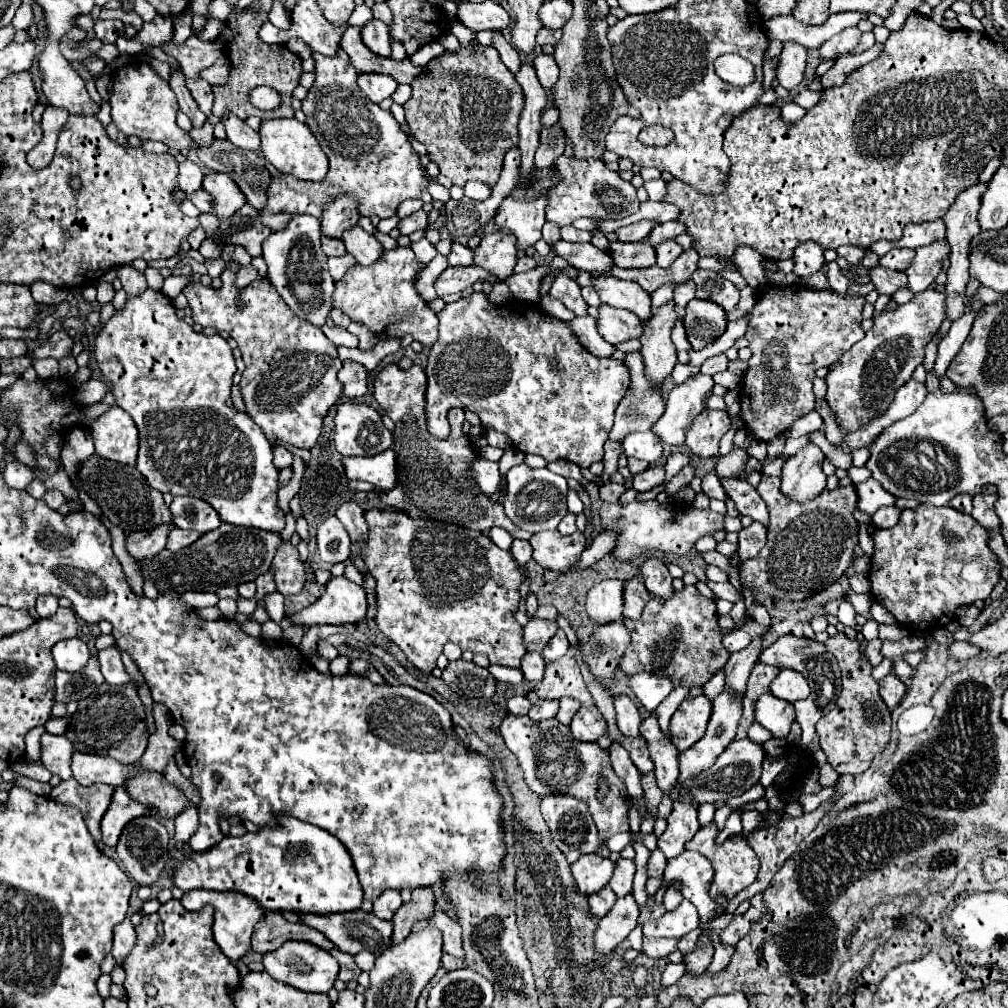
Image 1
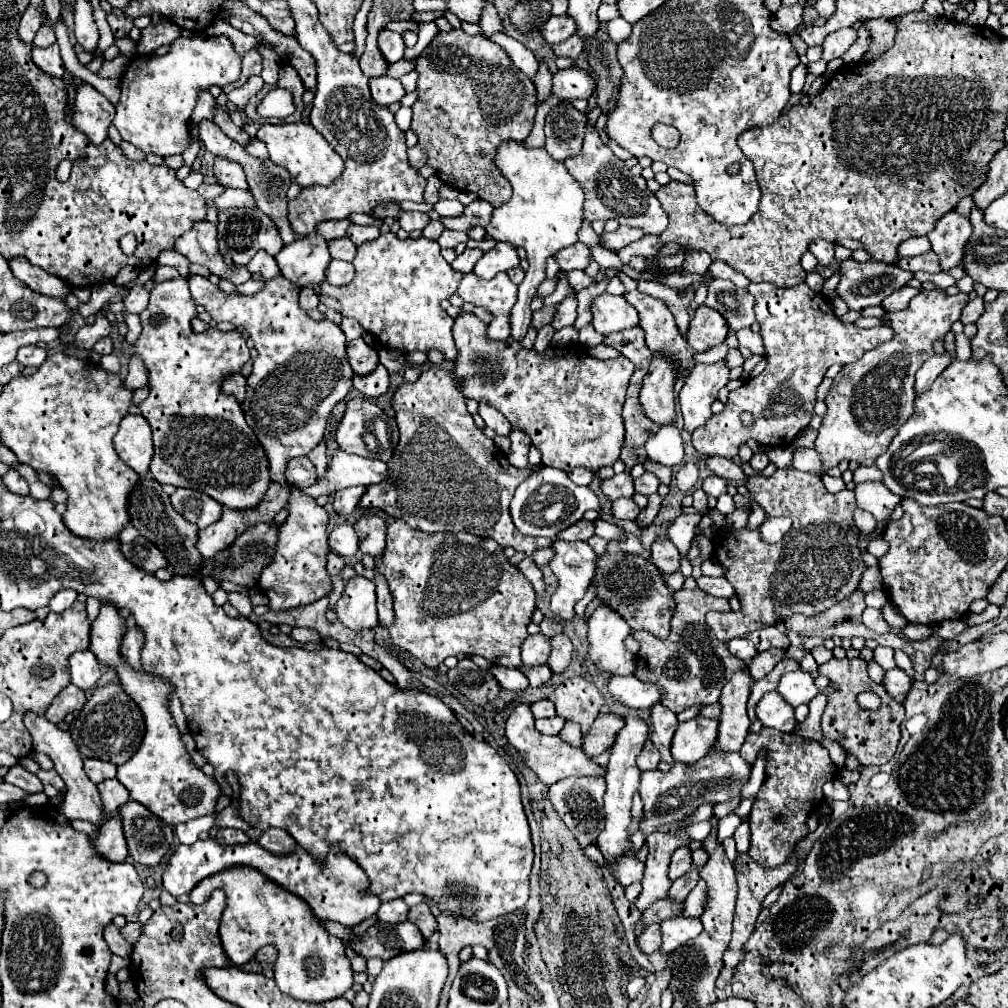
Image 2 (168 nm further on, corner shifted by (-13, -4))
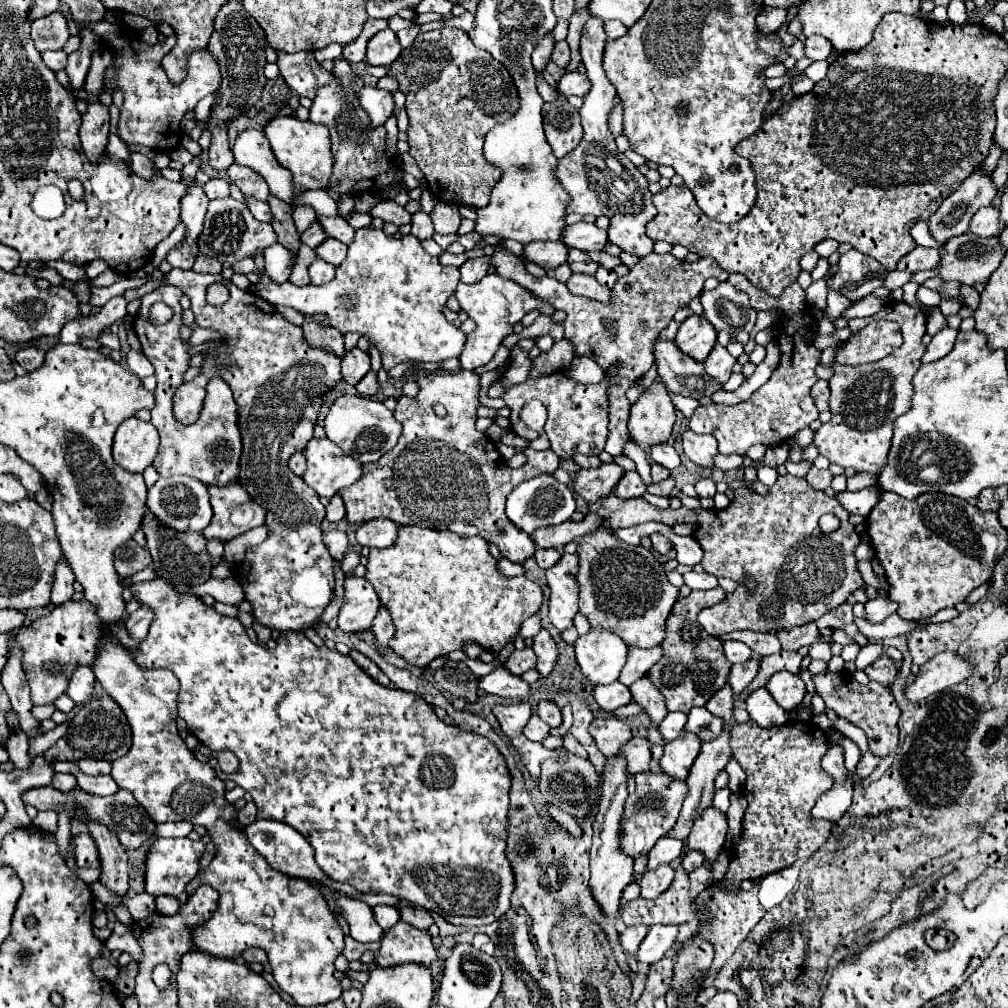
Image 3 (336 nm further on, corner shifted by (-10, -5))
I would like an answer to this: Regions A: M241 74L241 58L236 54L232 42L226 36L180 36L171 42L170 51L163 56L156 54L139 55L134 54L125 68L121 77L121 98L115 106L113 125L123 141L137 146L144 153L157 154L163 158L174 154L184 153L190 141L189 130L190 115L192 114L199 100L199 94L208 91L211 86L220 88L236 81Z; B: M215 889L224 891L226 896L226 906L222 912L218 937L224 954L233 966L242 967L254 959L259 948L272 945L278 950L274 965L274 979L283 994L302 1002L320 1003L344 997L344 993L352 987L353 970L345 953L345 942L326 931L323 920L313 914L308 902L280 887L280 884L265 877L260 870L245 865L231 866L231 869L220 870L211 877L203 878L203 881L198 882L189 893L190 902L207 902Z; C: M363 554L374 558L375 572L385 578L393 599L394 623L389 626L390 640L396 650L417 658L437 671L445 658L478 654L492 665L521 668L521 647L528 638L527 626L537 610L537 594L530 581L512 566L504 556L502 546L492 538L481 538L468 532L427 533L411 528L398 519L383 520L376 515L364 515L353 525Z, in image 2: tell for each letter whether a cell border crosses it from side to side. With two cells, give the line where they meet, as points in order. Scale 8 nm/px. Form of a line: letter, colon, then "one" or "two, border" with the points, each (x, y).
A: one
B: one
C: two, border (388, 520), (386, 522), (385, 545), (377, 559)

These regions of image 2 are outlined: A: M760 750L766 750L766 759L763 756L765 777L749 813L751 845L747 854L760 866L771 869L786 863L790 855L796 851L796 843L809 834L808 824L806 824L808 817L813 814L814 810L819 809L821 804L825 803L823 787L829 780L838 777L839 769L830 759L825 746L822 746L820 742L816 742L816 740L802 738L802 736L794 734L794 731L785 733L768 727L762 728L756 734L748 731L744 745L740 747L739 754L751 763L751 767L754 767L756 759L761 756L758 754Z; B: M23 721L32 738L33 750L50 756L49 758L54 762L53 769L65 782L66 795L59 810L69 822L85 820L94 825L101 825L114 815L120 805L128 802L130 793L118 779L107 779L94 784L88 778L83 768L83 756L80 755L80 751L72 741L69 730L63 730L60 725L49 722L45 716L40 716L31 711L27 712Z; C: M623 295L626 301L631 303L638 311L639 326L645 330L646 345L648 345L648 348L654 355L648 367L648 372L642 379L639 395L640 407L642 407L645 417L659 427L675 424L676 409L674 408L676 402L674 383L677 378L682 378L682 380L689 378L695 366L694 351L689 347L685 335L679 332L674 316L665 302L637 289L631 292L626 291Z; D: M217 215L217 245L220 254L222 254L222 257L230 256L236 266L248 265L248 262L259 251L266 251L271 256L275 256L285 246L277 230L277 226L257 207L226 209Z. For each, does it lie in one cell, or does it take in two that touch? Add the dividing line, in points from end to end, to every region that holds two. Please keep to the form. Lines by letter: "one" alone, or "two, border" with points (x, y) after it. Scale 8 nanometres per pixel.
A: one
B: two, border (97, 784), (96, 787), (102, 807), (111, 815)
C: two, border (654, 355), (661, 353), (667, 357), (673, 363), (677, 377)
D: one

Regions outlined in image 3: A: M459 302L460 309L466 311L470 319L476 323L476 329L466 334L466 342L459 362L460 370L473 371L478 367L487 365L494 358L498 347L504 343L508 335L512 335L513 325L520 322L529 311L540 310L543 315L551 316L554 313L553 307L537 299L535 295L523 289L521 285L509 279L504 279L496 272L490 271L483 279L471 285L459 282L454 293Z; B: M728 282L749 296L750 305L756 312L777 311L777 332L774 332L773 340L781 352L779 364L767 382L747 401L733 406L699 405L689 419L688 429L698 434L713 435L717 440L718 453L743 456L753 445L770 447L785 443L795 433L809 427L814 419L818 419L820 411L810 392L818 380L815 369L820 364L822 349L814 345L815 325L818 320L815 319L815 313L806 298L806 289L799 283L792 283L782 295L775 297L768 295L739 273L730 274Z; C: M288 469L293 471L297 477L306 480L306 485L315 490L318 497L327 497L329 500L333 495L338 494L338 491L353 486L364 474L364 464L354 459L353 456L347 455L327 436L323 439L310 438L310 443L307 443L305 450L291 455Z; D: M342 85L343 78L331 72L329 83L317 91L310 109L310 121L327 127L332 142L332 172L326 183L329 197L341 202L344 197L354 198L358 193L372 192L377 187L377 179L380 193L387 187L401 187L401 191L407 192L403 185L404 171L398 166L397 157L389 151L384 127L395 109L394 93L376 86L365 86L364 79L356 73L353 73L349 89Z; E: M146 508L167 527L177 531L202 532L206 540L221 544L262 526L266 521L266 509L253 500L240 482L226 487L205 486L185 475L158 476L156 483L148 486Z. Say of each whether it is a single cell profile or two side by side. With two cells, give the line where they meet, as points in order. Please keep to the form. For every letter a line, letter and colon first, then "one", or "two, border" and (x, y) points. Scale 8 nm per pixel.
A: one
B: one
C: two, border (303, 452), (305, 472), (302, 477)
D: two, border (364, 85), (357, 96), (360, 105), (366, 111), (373, 126), (383, 125)
E: two, border (208, 486), (212, 516), (201, 531)

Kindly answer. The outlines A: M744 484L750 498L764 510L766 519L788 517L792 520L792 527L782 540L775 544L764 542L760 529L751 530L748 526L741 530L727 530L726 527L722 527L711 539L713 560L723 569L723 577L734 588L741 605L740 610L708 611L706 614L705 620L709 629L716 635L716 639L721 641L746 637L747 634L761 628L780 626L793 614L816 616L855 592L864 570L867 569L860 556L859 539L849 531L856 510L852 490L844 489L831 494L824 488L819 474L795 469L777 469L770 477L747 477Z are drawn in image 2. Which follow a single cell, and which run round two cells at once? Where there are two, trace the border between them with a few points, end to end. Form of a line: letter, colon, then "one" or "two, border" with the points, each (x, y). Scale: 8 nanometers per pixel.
A: one

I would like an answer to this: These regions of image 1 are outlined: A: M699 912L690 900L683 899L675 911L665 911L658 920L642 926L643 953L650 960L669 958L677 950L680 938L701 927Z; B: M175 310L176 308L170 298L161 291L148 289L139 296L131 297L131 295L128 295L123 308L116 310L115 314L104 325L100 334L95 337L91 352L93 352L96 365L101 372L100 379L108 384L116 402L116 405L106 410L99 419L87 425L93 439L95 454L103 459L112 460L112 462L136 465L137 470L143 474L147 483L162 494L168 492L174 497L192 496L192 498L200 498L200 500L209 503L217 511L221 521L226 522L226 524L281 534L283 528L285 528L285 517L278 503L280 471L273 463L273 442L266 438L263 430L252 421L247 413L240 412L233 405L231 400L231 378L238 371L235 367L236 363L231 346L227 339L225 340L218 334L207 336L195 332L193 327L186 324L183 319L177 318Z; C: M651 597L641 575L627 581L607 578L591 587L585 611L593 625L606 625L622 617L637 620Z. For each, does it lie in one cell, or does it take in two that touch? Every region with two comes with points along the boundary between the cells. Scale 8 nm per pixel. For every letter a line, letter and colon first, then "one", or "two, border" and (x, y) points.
A: two, border (644, 938), (675, 937), (678, 939)
B: two, border (115, 405), (119, 405), (129, 414), (137, 428), (136, 464)
C: two, border (625, 581), (621, 597), (623, 599), (622, 616)

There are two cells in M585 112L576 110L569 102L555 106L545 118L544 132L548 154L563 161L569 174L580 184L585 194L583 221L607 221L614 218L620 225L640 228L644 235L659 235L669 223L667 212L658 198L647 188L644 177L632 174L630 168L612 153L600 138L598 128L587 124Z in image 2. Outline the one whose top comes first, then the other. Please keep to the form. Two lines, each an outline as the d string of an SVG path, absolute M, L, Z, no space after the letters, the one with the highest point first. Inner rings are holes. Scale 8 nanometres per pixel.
M569 102L555 106L545 118L544 132L548 154L556 161L563 161L580 154L586 140L585 112L576 110Z
M587 124L586 140L580 154L563 160L569 174L580 184L585 194L583 203L583 221L607 221L614 218L620 225L640 228L644 235L659 235L666 230L669 223L667 212L662 208L658 198L647 188L644 177L632 174L630 168L612 153L600 138L598 128Z

